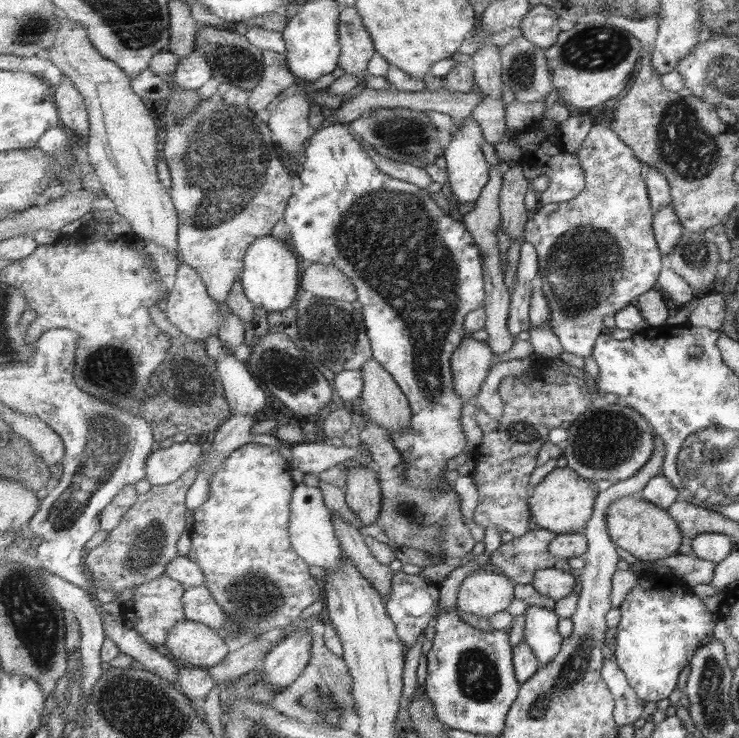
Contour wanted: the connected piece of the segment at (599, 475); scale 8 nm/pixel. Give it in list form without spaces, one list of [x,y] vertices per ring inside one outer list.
[[[599,402],[592,406],[568,431],[564,457],[569,468],[586,479],[612,480],[613,484],[637,475],[655,453],[653,425],[637,409],[619,402]]]

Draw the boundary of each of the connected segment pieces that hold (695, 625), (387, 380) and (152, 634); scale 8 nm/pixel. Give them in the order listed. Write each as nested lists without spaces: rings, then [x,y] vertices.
[[[649,571],[642,574],[619,606],[621,620],[619,626],[613,631],[617,642],[614,656],[641,701],[656,703],[659,700],[668,699],[678,689],[679,674],[685,666],[690,666],[693,656],[702,646],[702,640],[707,636],[713,636],[717,613],[709,612],[703,600],[698,598],[691,589],[692,587],[677,576],[669,573],[662,576]]]
[[[375,358],[368,360],[367,364],[361,368],[361,371],[363,371],[364,378],[364,389],[360,396],[362,400],[360,403],[361,411],[390,435],[409,429],[411,420],[413,420],[413,409],[408,396],[392,373],[381,362],[377,362]]]
[[[163,574],[149,582],[143,582],[136,586],[132,592],[131,600],[123,605],[122,618],[128,622],[134,630],[140,633],[151,645],[165,645],[169,632],[179,623],[187,620],[183,593],[186,587],[169,575]]]

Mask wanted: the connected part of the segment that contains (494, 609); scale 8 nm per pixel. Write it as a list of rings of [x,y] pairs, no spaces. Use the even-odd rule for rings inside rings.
[[[481,569],[471,571],[459,589],[457,606],[471,614],[490,618],[505,611],[515,598],[515,582],[503,575]]]

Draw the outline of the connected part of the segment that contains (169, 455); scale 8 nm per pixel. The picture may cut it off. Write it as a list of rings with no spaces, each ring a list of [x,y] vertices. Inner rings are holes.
[[[201,441],[174,442],[167,448],[154,450],[147,463],[146,480],[155,486],[165,486],[177,482],[188,470],[193,468],[201,456]]]

